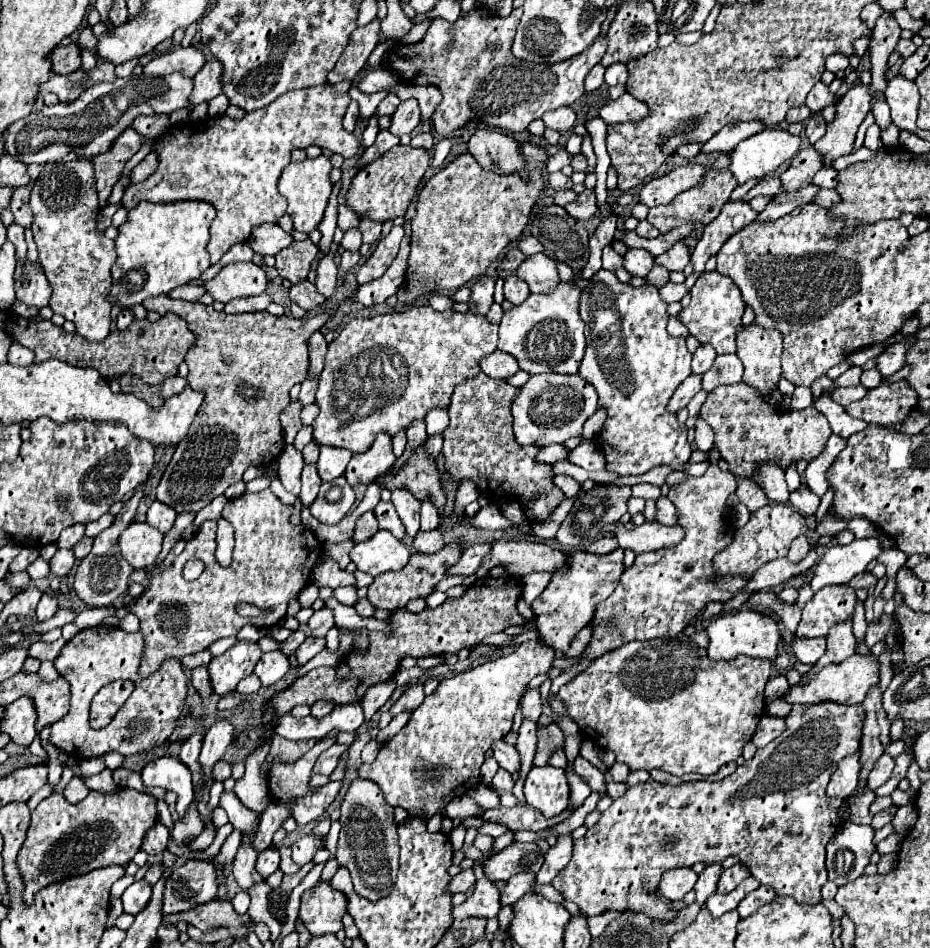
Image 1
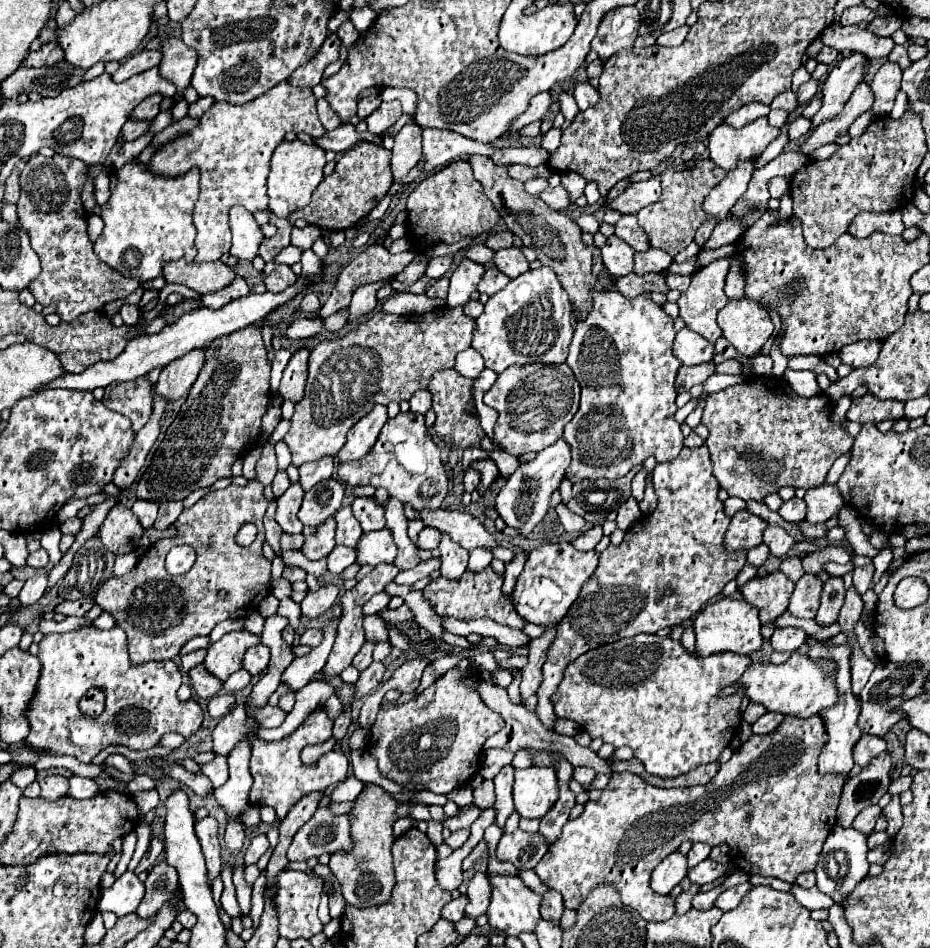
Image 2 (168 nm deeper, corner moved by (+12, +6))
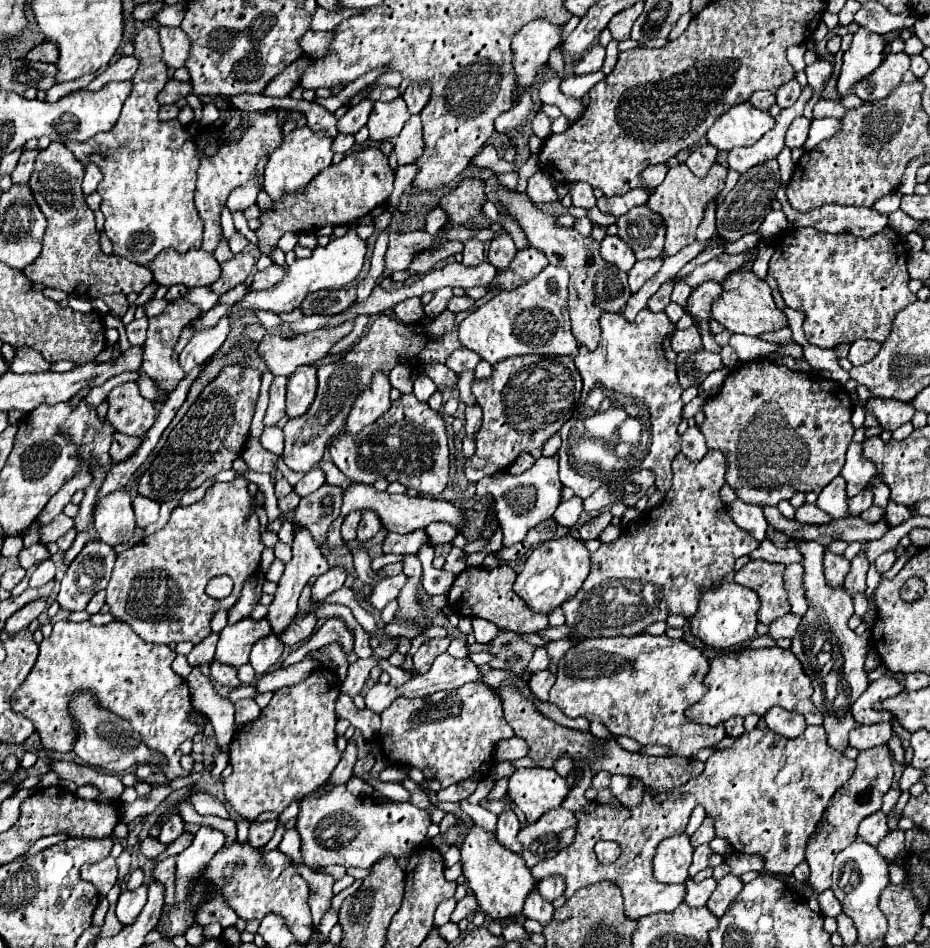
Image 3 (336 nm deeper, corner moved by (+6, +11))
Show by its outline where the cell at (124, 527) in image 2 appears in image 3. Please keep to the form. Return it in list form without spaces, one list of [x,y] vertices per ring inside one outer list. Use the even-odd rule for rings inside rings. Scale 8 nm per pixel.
[[[117,490],[97,502],[95,530],[97,538],[109,546],[119,546],[133,538],[137,524],[131,498],[125,490]]]

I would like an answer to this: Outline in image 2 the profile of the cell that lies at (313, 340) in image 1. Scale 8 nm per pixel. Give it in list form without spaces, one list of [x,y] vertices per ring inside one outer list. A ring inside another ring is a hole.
[[[307,349],[295,351],[293,357],[289,359],[289,365],[285,367],[279,385],[279,395],[283,397],[283,401],[299,403],[299,399],[303,399],[303,391],[307,383],[307,359],[309,359]]]

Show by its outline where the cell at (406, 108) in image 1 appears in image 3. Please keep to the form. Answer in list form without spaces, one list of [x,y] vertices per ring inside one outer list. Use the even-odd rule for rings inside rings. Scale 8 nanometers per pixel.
[[[401,96],[391,102],[375,102],[367,122],[369,140],[393,140],[403,130],[403,124],[409,120],[409,116],[411,114]]]

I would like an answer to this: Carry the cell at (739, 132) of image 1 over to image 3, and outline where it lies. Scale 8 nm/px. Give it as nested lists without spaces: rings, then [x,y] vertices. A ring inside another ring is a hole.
[[[761,90],[761,92],[755,92],[755,94],[749,98],[749,102],[751,102],[753,106],[757,106],[759,110],[769,110],[769,108],[775,104],[775,96],[773,96],[771,92],[767,92],[767,90]]]

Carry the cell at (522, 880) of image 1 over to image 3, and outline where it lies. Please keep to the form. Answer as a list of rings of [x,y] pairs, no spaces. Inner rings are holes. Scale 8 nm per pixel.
[[[467,894],[463,900],[457,902],[457,908],[455,908],[455,912],[451,914],[451,920],[453,920],[453,922],[461,922],[463,918],[471,918],[477,910],[479,910],[477,900],[473,898],[473,894]]]

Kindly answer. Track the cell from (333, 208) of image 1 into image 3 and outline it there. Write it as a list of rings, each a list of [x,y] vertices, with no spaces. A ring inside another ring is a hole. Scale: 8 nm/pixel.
[[[409,84],[403,94],[411,114],[419,114],[429,100],[429,84]]]

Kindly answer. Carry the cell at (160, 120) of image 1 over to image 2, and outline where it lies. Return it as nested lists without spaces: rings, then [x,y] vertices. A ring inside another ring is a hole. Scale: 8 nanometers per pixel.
[[[161,93],[149,95],[147,99],[143,99],[135,109],[133,109],[133,119],[155,119],[159,113],[159,103],[163,101]]]

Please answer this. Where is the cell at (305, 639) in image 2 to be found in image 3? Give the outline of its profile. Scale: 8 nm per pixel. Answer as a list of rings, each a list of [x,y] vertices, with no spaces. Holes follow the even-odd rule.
[[[327,618],[315,632],[313,636],[299,650],[293,651],[281,664],[289,666],[296,664],[305,658],[311,651],[318,651],[321,646],[331,644],[331,642],[341,642],[345,652],[353,650],[353,634],[347,630],[345,622],[339,618]]]

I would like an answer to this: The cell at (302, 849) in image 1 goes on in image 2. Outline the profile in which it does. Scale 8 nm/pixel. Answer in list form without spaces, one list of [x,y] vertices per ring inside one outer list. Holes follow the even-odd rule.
[[[319,807],[315,815],[295,833],[287,851],[289,861],[307,861],[323,853],[349,853],[353,849],[351,817],[335,815],[329,807]]]

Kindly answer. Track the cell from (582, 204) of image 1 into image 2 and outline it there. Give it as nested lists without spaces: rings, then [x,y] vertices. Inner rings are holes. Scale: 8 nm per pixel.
[[[561,185],[555,187],[555,189],[549,189],[549,191],[545,189],[543,193],[539,193],[539,199],[543,203],[547,203],[555,211],[563,211],[565,207],[569,207],[569,195],[567,195],[567,191]]]

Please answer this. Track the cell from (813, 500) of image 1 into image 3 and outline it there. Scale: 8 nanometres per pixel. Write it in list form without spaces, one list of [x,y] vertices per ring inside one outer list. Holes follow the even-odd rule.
[[[805,502],[803,506],[799,506],[799,508],[795,510],[795,520],[807,522],[807,524],[825,524],[825,522],[831,520],[831,516],[825,514],[825,512],[821,512],[815,504],[807,504],[807,502]]]

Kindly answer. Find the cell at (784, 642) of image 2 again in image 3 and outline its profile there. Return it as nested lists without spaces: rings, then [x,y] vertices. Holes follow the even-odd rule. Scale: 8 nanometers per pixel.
[[[789,612],[769,624],[769,636],[773,640],[779,640],[779,638],[793,640],[793,634],[797,634],[797,626],[801,626],[801,618],[797,614]]]

